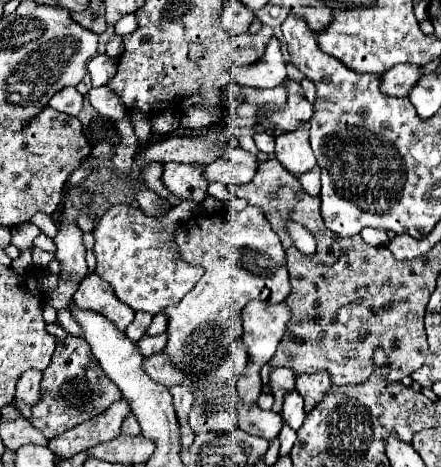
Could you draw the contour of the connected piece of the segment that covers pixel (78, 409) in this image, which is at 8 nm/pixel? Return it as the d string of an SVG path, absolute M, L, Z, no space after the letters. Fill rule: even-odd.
M67 335L65 339L57 339L55 353L51 357L49 367L43 371L41 379L41 395L39 401L31 407L31 425L39 429L45 439L53 439L61 435L63 431L97 417L103 413L113 401L121 399L121 391L109 377L105 377L105 371L101 369L99 361L93 357L89 343L83 337Z

